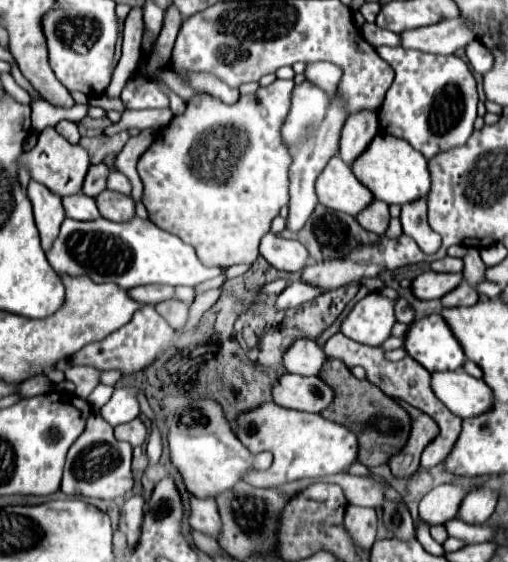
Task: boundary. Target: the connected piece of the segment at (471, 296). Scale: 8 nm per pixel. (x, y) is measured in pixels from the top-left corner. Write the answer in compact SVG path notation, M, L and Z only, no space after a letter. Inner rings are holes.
M463 283L463 285L455 287L455 291L447 293L441 299L441 303L443 303L443 307L471 307L477 303L477 299L479 299L479 295L477 295L475 287L471 287L469 283Z

